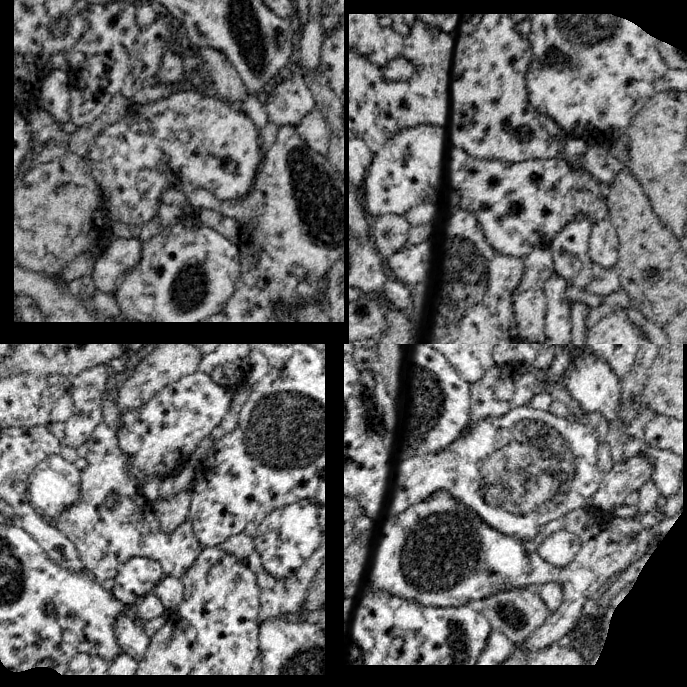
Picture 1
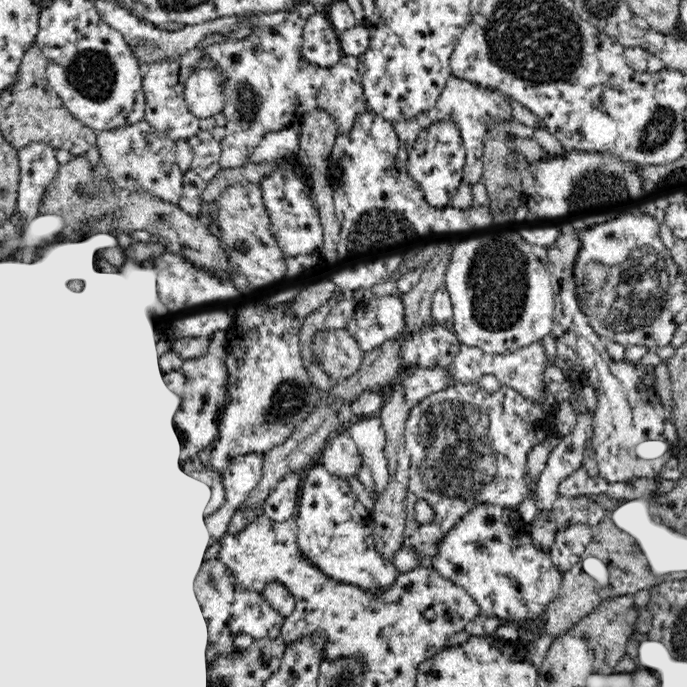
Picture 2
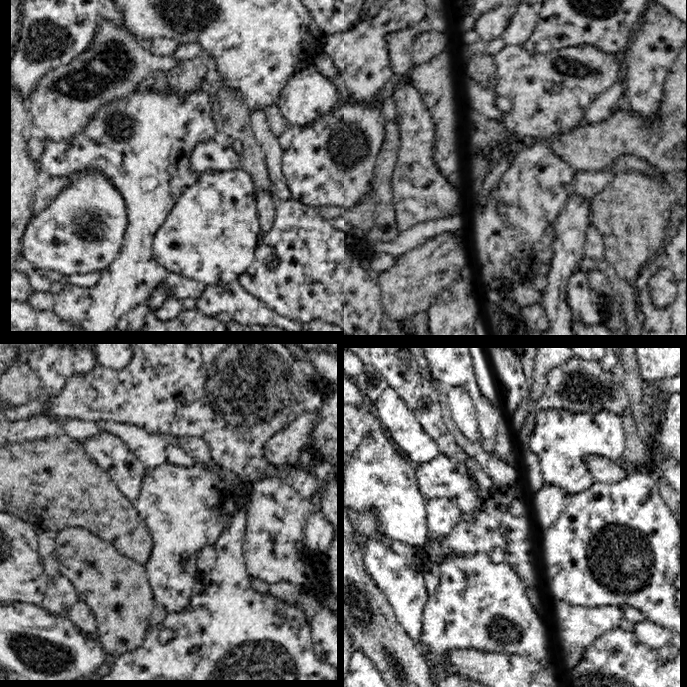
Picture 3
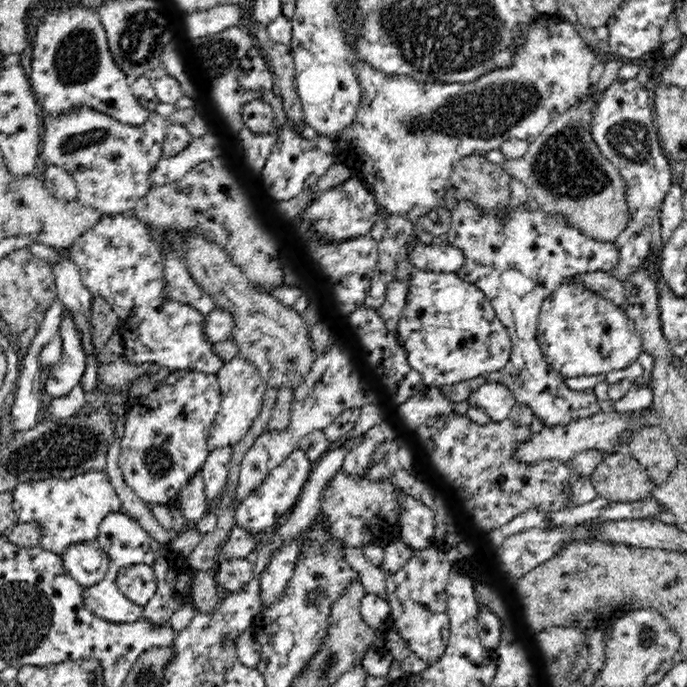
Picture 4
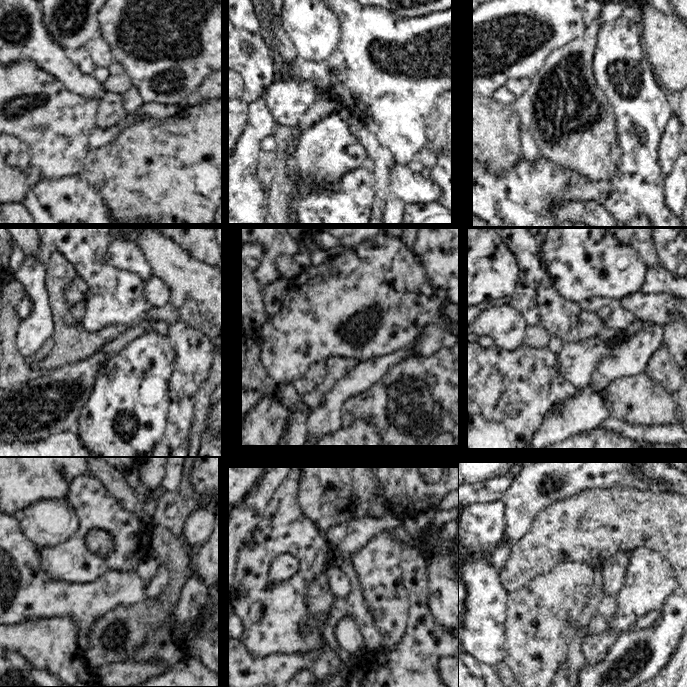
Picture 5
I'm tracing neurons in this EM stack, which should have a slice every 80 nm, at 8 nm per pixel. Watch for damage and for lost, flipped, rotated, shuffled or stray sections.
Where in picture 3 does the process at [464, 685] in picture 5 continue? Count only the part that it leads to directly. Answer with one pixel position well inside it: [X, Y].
[185, 507]

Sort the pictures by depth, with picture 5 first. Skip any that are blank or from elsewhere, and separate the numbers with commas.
5, 4, 3, 2, 1

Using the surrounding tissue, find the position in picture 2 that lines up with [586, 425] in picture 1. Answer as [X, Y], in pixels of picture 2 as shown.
[659, 350]

